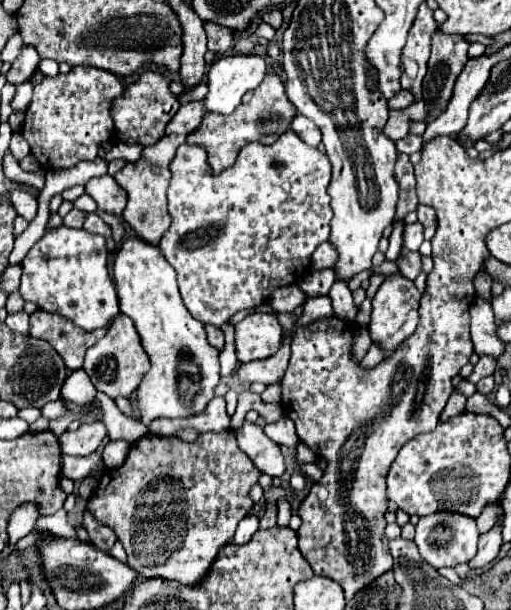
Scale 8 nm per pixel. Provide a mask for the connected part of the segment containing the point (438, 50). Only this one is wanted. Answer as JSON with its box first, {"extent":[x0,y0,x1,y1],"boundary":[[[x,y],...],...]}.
{"extent":[423,29,469,119],"boundary":[[[437,29],[431,37],[431,57],[427,63],[427,75],[423,79],[423,97],[431,105],[431,119],[435,119],[447,105],[453,85],[469,61],[469,41],[465,35],[443,35]]]}

